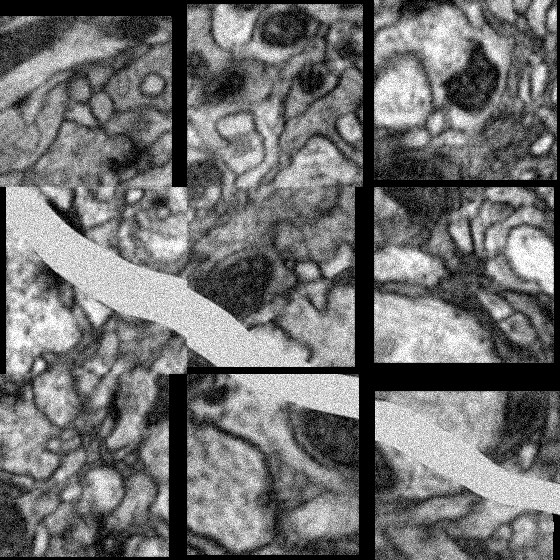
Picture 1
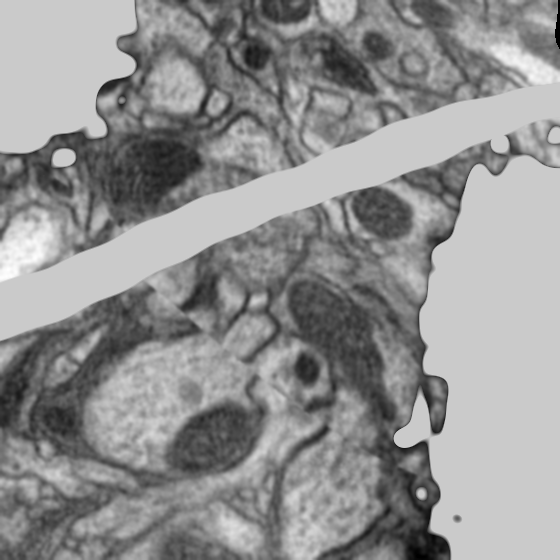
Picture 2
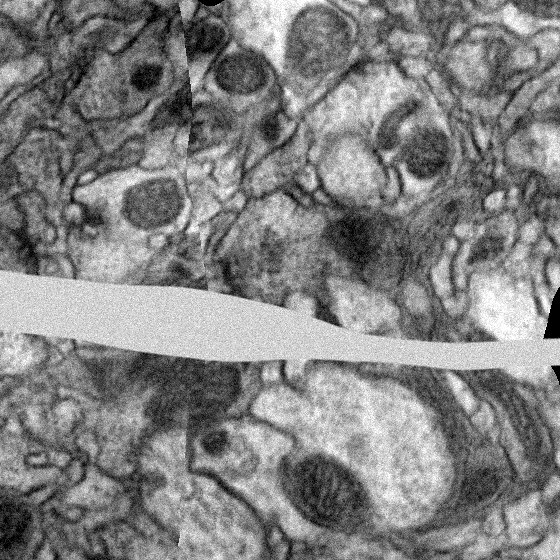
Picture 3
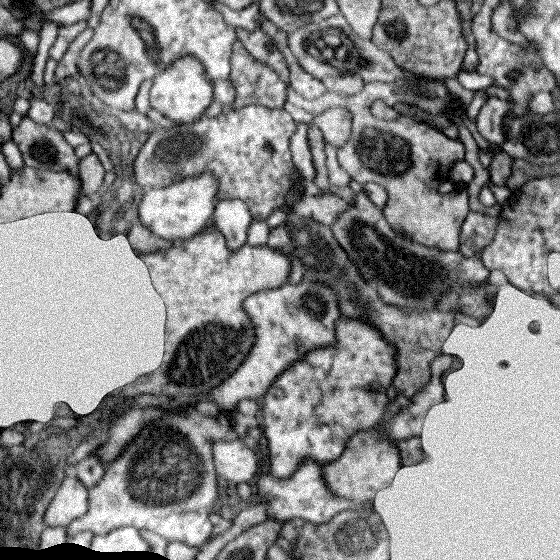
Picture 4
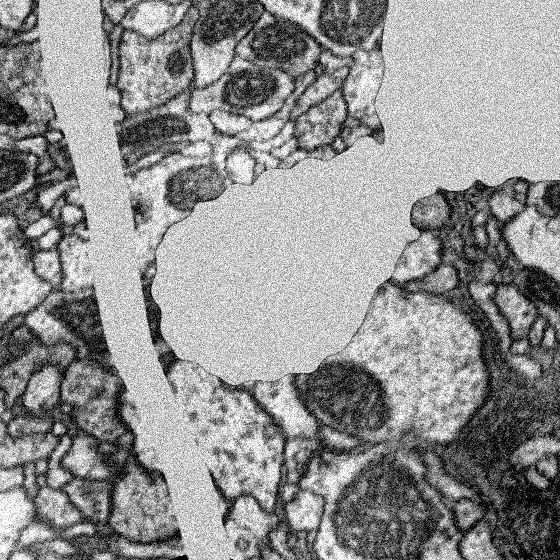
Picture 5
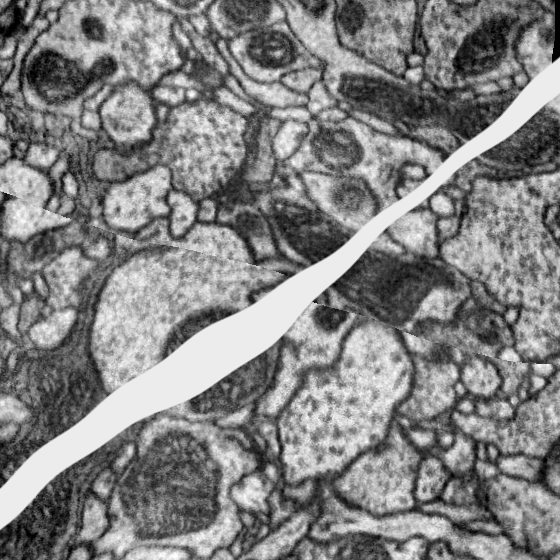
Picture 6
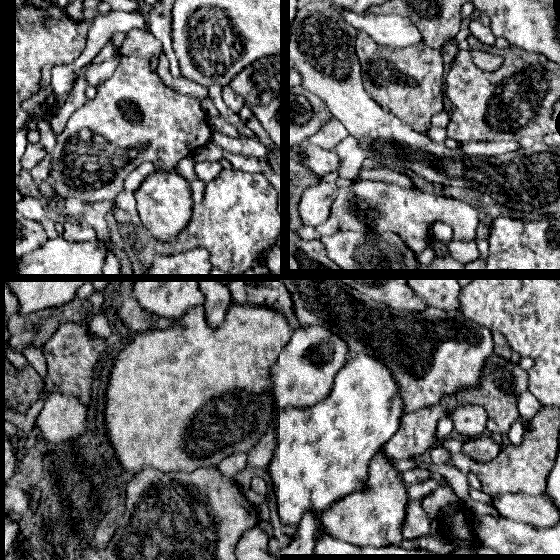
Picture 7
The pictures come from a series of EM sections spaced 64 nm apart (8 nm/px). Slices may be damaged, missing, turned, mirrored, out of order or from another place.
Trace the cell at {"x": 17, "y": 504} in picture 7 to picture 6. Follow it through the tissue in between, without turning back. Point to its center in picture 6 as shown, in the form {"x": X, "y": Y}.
{"x": 4, "y": 408}

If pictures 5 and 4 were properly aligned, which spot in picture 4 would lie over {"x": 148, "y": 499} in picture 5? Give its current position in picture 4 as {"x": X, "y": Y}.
{"x": 367, "y": 452}

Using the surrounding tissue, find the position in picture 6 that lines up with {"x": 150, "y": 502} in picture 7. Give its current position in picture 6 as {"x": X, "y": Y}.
{"x": 161, "y": 445}

